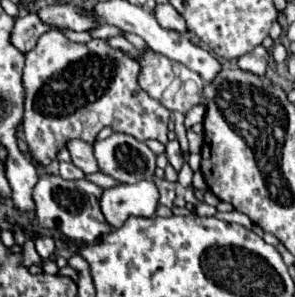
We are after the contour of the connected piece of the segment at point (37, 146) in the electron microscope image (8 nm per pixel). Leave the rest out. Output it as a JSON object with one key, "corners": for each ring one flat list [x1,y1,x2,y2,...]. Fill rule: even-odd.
{"corners":[[48,31,38,39,38,45,26,53,26,67,22,83,26,87,24,101,24,121,22,131,30,149,30,157,36,165,48,167,60,149,66,149,66,143,72,139,80,139,86,143,94,143,96,135,104,127,112,127,114,131,132,135,138,141,156,139,166,145,170,111,162,107,158,101,148,97,146,91,140,89,138,81,138,63,120,49,112,49,106,39,92,39,90,43,74,43,66,39,62,33]]}

